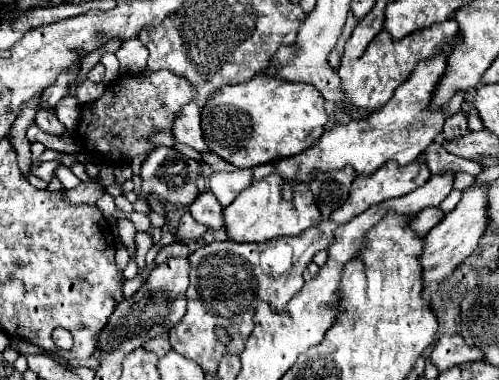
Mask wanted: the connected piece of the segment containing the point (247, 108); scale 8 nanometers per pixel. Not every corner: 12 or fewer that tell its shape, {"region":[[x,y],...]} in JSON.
{"region":[[260,73],[202,109],[238,169],[302,153],[328,119],[318,89]]}

